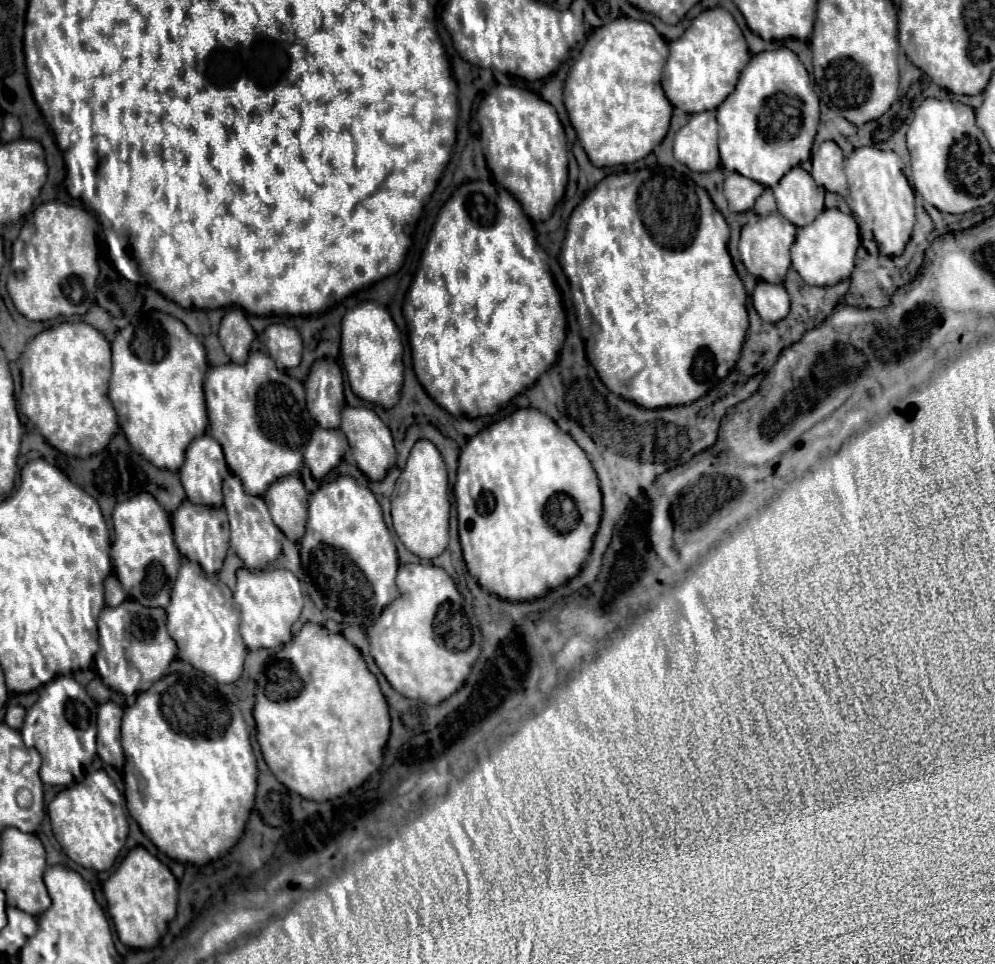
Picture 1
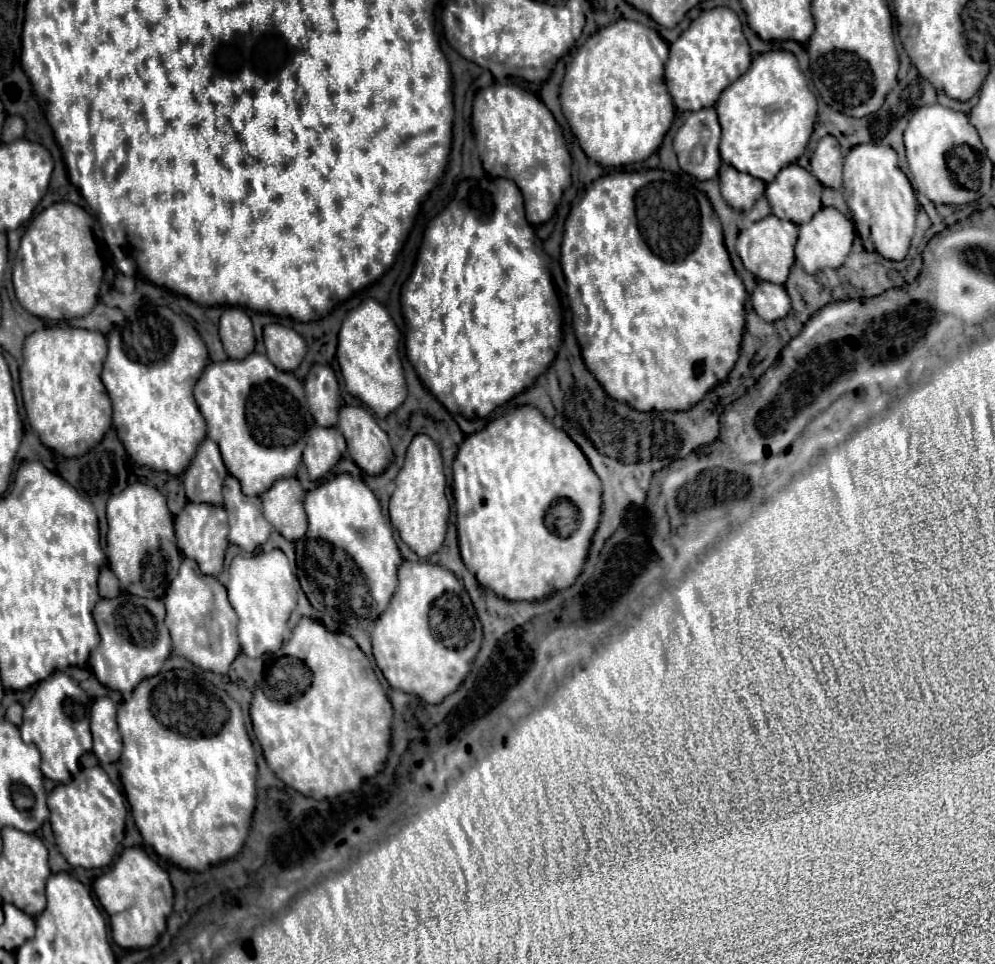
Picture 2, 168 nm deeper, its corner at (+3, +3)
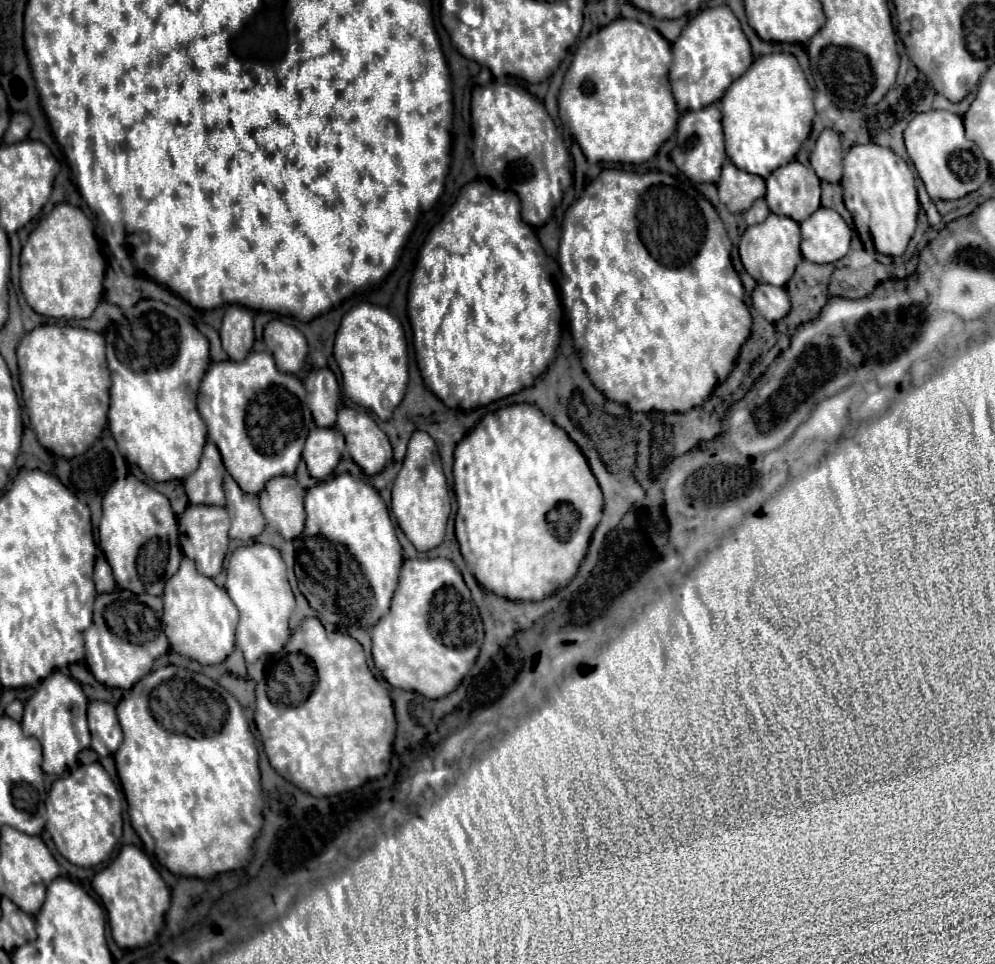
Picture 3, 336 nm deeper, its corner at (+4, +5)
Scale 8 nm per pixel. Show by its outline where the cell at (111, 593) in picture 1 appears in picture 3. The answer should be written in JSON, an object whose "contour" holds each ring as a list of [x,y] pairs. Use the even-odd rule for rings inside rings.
{"contour":[[[104,557],[96,559],[94,583],[96,583],[96,591],[98,593],[112,593],[116,589],[116,581],[114,581],[112,569],[110,569],[110,565],[108,565],[108,561]]]}

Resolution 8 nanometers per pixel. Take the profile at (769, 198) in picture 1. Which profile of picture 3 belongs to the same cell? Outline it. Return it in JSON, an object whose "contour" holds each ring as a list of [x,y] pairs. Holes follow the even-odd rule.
{"contour":[[[758,199],[758,201],[754,201],[754,205],[744,213],[744,219],[746,219],[748,225],[756,225],[756,223],[764,221],[764,219],[768,217],[768,213],[770,213],[770,209],[768,209],[766,201],[764,201],[764,199]]]}

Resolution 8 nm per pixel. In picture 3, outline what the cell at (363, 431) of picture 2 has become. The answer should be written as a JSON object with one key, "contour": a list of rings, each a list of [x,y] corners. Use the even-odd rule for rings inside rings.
{"contour":[[[342,407],[336,429],[344,435],[348,453],[366,475],[376,475],[392,459],[392,447],[384,431],[366,411]]]}

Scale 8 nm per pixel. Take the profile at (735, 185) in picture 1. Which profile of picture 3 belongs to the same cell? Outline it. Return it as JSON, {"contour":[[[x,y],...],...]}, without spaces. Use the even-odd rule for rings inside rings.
{"contour":[[[730,161],[722,167],[722,177],[718,181],[720,201],[732,213],[744,213],[752,207],[752,203],[764,197],[764,179],[752,173],[744,173],[736,169]]]}

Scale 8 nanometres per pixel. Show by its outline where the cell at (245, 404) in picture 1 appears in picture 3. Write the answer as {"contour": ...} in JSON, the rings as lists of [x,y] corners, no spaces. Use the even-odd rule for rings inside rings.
{"contour":[[[252,351],[240,363],[212,363],[198,387],[198,411],[208,425],[208,439],[218,445],[226,471],[234,477],[234,481],[240,485],[244,493],[256,495],[272,477],[294,475],[300,463],[304,441],[308,437],[306,391],[296,375],[280,373],[276,369],[270,353]]]}

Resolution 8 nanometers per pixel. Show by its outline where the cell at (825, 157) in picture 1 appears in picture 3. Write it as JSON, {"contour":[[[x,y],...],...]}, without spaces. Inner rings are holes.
{"contour":[[[824,129],[816,141],[816,147],[810,155],[810,165],[822,181],[840,183],[842,179],[842,145],[838,133]]]}

